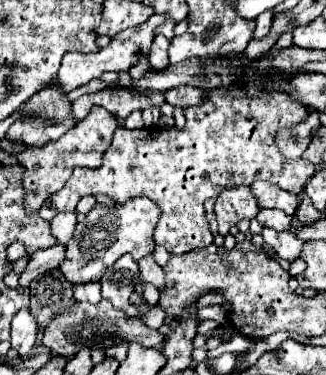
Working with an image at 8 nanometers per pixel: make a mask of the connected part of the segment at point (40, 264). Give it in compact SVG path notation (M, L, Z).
M56 243L44 251L32 253L24 273L20 275L20 285L28 285L36 275L60 267L60 263L64 261L64 251L66 251L66 247L62 243Z

